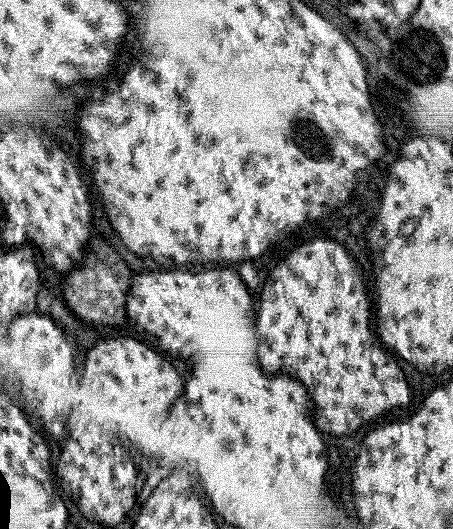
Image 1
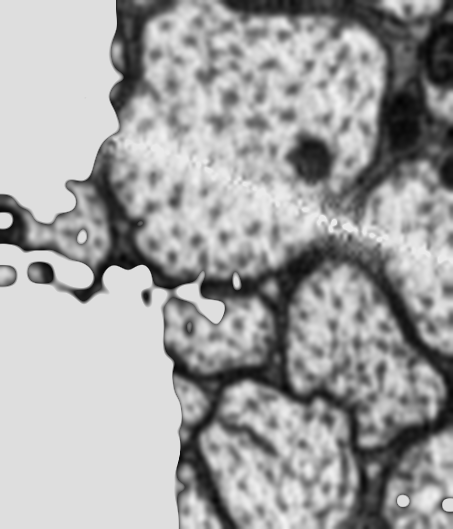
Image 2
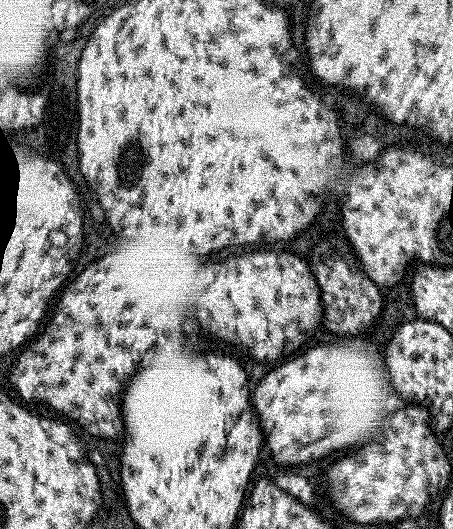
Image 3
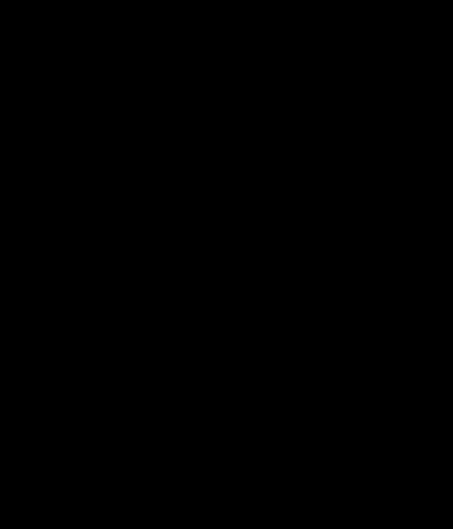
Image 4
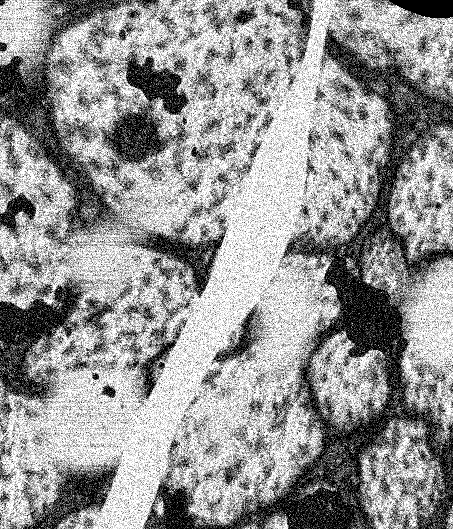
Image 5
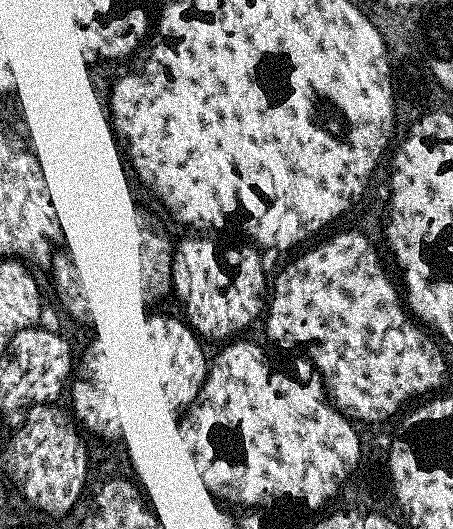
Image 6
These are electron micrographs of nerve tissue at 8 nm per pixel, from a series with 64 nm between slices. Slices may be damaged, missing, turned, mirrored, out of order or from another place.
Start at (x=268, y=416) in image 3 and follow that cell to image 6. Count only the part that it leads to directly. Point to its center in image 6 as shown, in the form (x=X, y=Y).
(x=164, y=371)

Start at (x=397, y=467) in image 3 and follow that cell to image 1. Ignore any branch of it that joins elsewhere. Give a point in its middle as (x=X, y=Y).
(x=98, y=474)

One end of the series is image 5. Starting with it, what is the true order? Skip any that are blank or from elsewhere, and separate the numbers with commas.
5, 6, 1, 3, 2

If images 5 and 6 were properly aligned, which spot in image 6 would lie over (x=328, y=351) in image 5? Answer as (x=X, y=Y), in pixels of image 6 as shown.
(x=188, y=345)

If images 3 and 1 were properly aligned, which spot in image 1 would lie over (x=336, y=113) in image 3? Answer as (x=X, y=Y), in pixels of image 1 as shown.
(x=94, y=116)

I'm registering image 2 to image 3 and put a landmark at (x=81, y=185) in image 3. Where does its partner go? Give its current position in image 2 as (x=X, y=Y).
(x=364, y=175)

